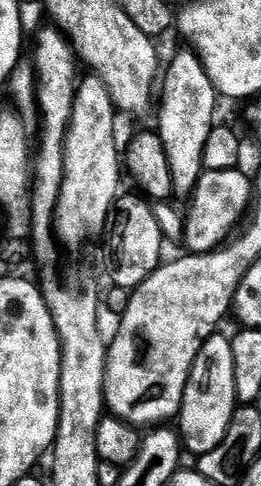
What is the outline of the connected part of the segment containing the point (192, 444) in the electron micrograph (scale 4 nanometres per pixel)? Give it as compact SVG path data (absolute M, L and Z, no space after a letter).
M214 334L204 337L201 349L189 371L187 384L181 398L181 432L179 440L194 457L207 454L223 440L227 426L233 417L233 411L239 407L235 394L235 358L231 355L231 339L228 335Z

